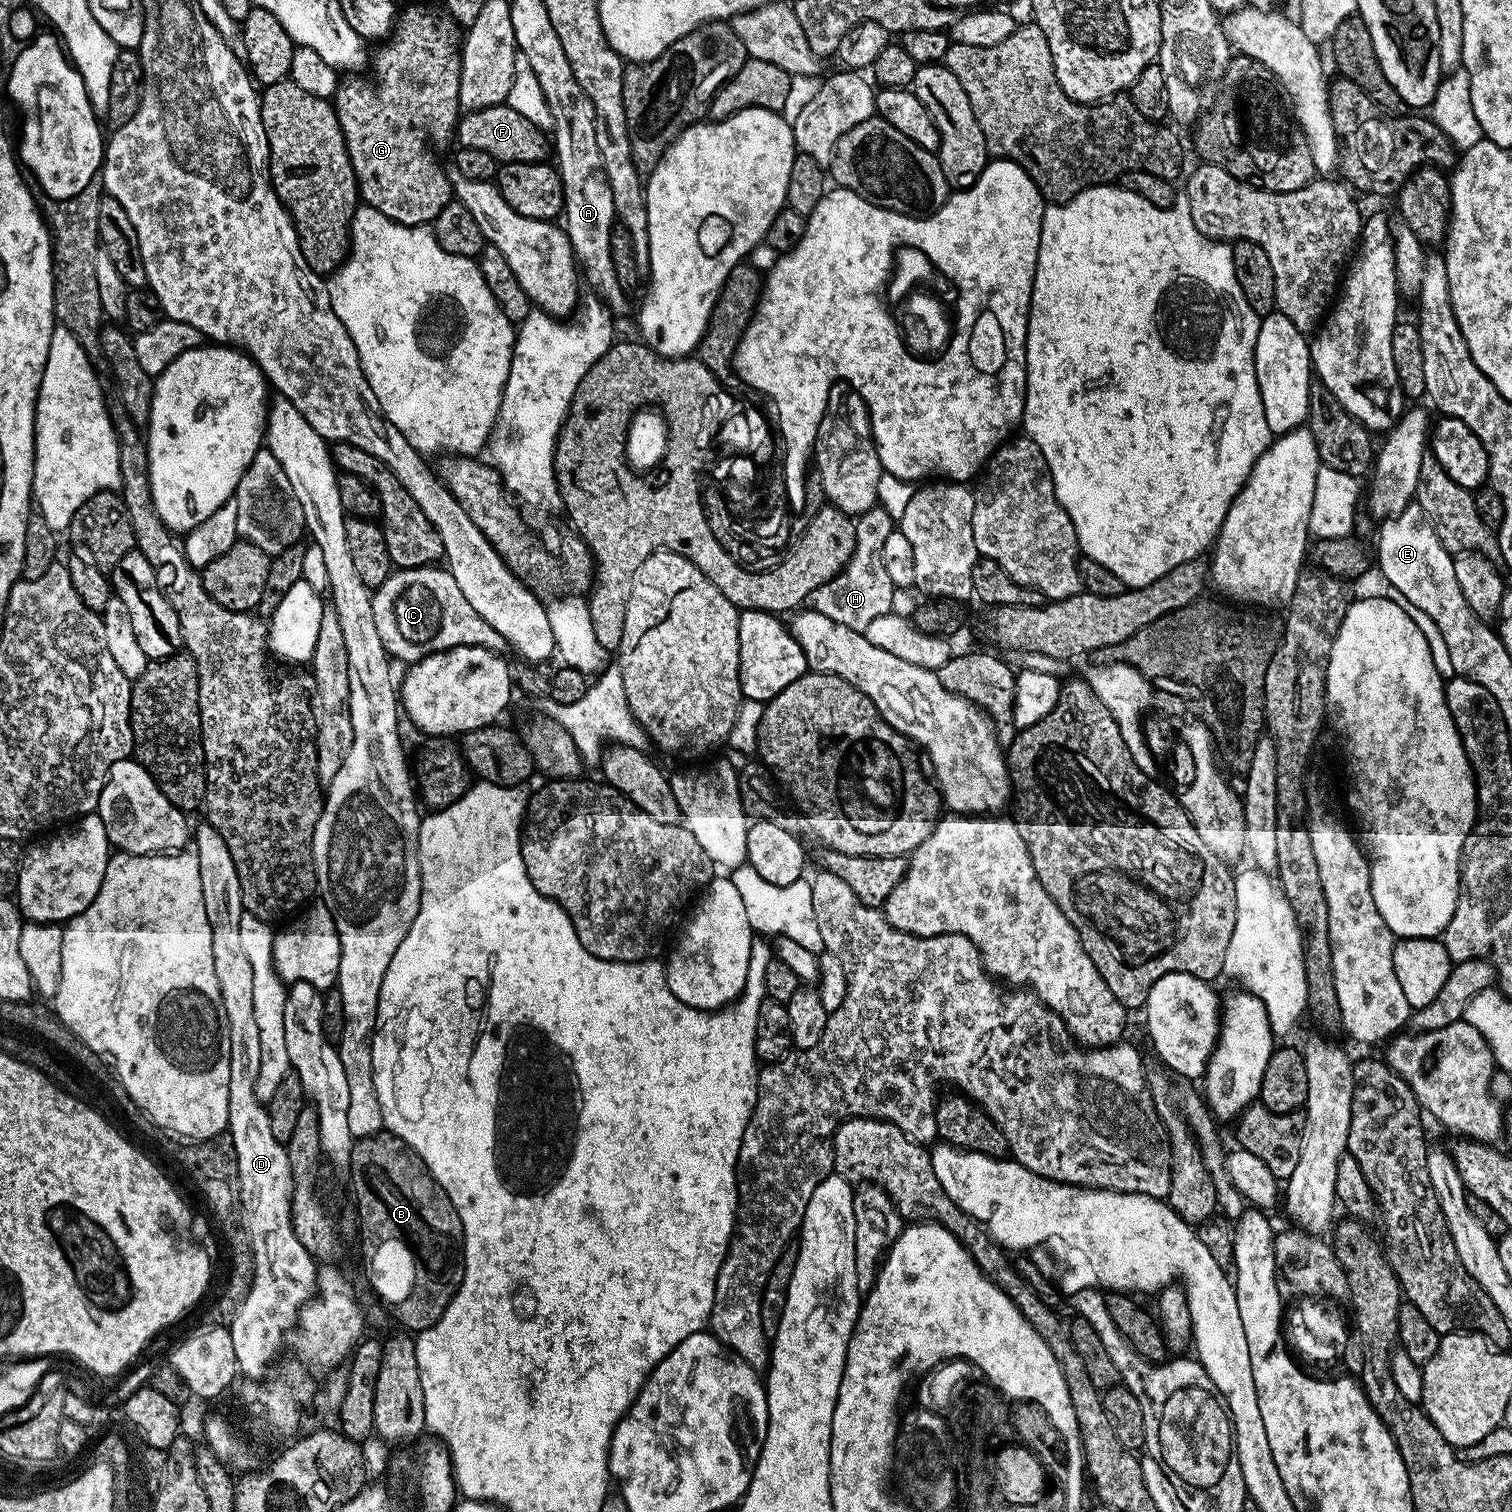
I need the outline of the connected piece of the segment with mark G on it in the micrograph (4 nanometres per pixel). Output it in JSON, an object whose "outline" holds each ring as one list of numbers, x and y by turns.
{"outline":[[408,8,405,12,403,9,384,43,379,45,381,48,377,50,376,56,374,52,376,88,367,88,364,84,341,83,334,97,336,117,342,126,350,166,354,166,359,199,367,207,378,210,399,224,428,226,440,213,442,206,454,199,454,193,449,173,444,173,443,166,428,153,420,131,428,128,428,136,432,140,453,139,462,112,458,51,462,44,462,32,456,21,447,14,435,16,420,8]]}

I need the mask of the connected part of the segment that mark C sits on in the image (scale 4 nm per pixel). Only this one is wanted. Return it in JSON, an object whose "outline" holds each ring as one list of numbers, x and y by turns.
{"outline":[[440,566,393,570,386,582,372,592,372,609,378,638,382,638,382,646,393,661,415,662,458,646,478,646,500,654,508,646,502,634,466,602,462,590,458,590,458,582]]}

